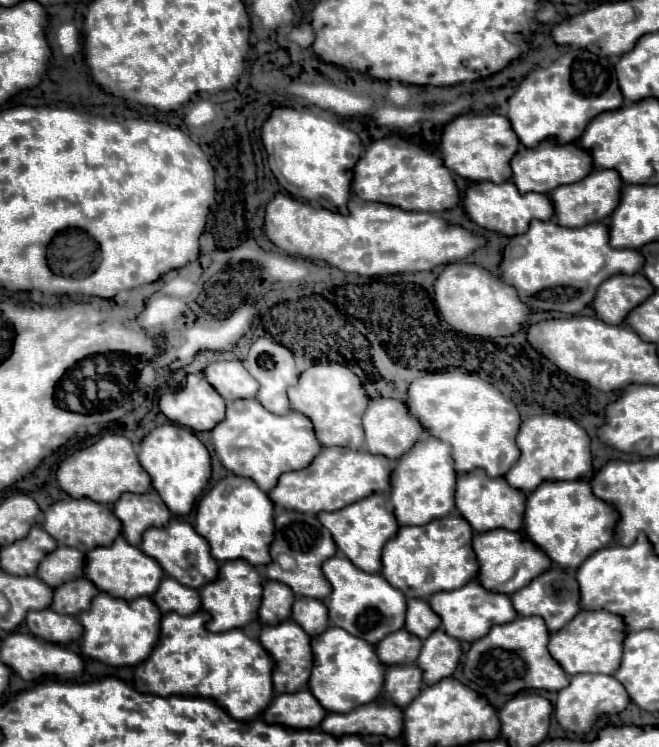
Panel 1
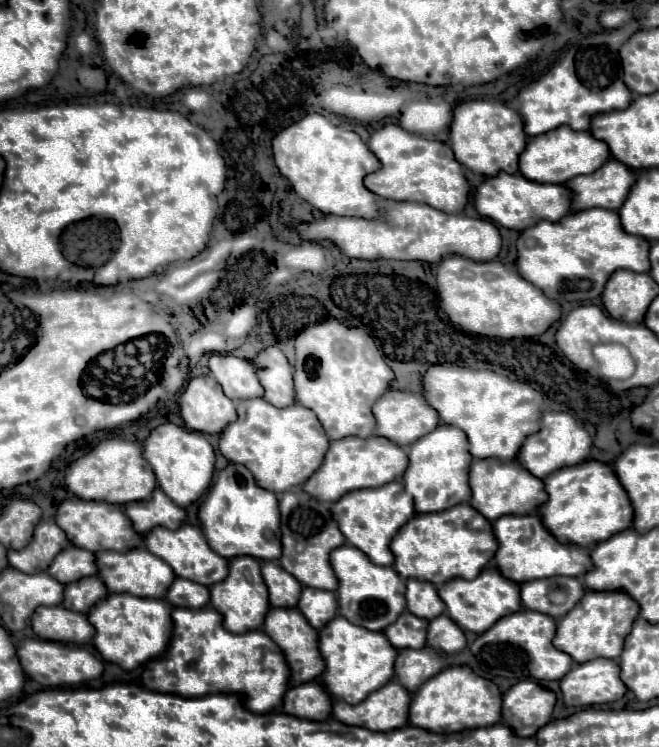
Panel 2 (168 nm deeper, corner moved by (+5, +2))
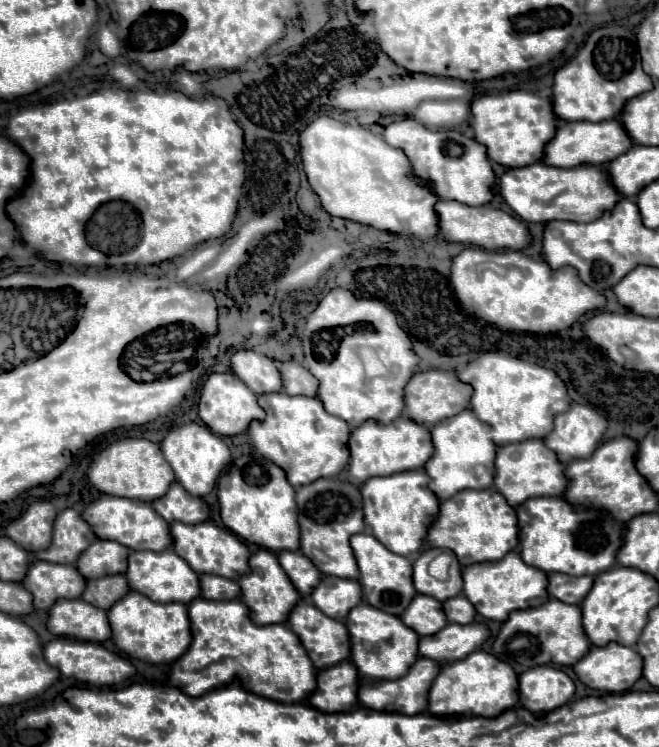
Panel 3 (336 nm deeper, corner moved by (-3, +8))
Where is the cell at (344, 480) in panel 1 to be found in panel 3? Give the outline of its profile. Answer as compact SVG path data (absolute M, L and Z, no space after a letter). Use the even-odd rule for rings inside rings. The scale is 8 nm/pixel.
M401 415L397 421L389 425L365 421L359 429L351 433L349 449L351 449L351 461L345 469L345 475L355 477L359 481L367 481L371 477L381 475L393 475L409 469L421 469L425 461L429 461L429 453L433 453L433 445L429 445L429 427L415 423L405 415Z

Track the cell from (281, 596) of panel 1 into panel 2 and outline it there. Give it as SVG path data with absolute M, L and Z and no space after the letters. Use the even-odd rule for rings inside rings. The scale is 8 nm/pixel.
M267 561L261 569L263 581L269 589L269 605L271 607L295 607L301 595L299 581L283 571L275 561Z

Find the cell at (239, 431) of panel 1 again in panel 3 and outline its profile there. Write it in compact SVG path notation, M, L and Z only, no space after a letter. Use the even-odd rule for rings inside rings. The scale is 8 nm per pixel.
M267 393L259 397L267 419L253 421L247 435L253 447L279 465L293 487L309 485L321 477L335 477L347 469L349 463L349 435L347 421L333 417L325 411L317 397L291 397L287 393Z

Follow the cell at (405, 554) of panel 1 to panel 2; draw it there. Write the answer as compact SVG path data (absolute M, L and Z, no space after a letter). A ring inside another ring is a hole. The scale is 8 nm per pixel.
M469 503L445 509L441 513L415 515L407 521L391 541L391 553L395 557L393 569L403 579L427 581L433 585L445 583L455 577L475 579L497 551L491 523L477 513Z

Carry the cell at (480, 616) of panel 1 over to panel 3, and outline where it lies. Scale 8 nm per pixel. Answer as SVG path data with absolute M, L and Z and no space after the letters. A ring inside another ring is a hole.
M519 551L507 553L501 561L485 561L463 567L463 581L463 593L475 605L477 613L493 621L505 621L511 611L537 607L549 599L547 573L525 565Z

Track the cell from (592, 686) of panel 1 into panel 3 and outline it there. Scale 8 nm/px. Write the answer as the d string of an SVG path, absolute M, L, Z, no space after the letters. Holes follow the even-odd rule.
M611 641L605 647L591 647L575 665L577 677L591 689L621 693L641 677L643 657L631 647Z

